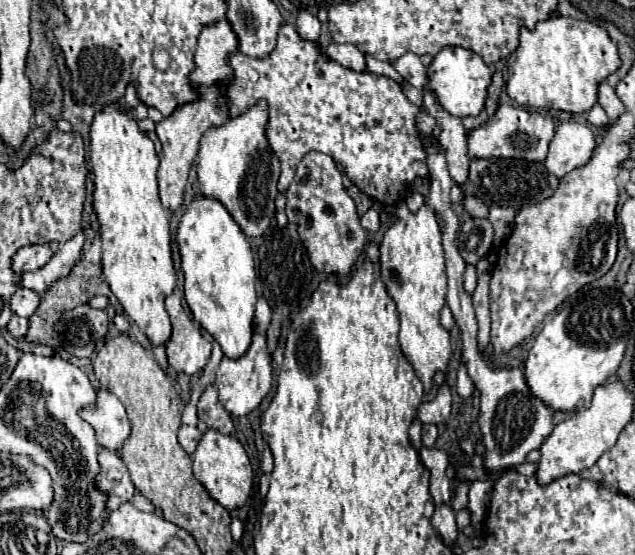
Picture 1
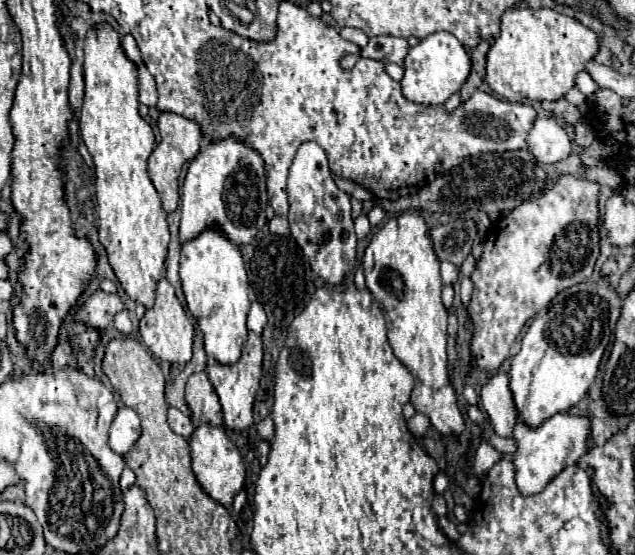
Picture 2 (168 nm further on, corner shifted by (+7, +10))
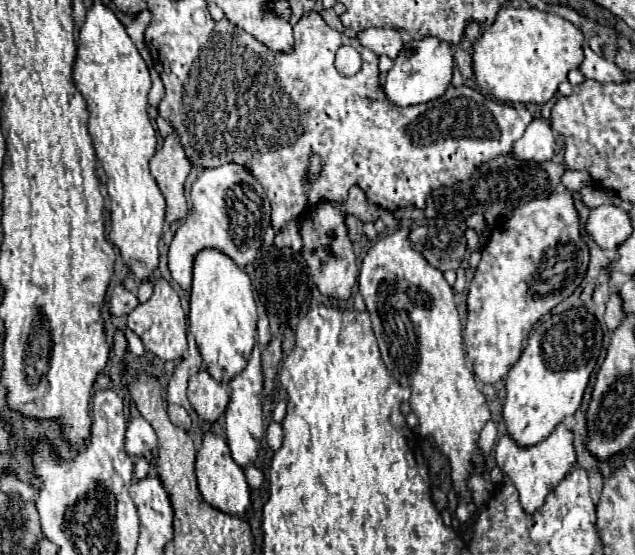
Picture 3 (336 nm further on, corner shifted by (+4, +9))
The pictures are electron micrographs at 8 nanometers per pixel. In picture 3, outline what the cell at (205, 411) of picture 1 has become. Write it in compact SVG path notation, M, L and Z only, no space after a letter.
M200 371L188 381L188 399L200 419L216 423L226 411L228 387L212 379L208 371Z

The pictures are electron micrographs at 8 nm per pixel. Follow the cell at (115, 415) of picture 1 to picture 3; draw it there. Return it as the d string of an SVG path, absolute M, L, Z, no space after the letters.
M142 417L130 419L126 427L126 453L132 457L146 457L150 459L156 451L156 433L148 421Z

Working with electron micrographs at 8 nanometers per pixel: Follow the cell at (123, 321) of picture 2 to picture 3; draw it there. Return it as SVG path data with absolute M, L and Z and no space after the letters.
M124 329L124 335L128 339L128 349L134 353L134 355L142 355L144 353L144 345L140 341L140 337L136 333L132 333L130 329Z

